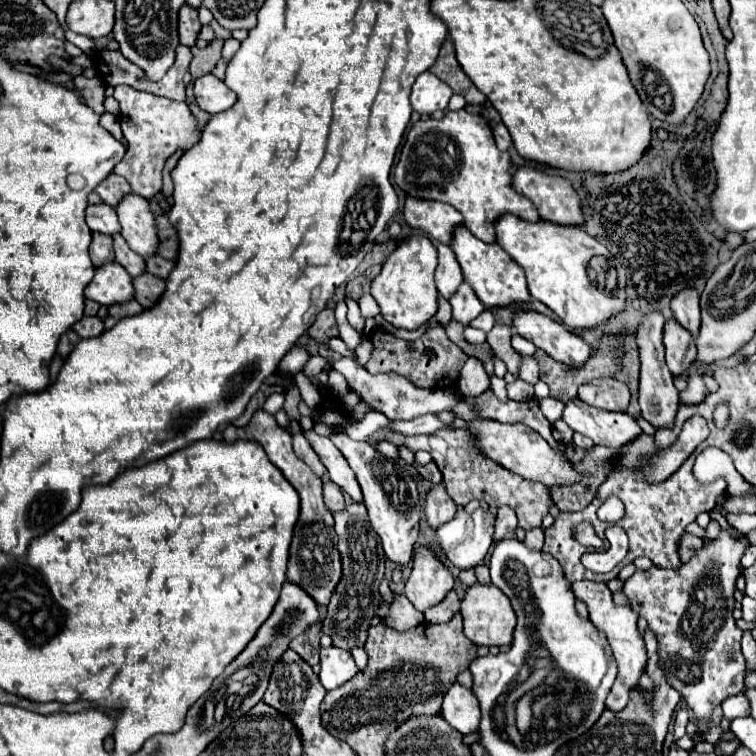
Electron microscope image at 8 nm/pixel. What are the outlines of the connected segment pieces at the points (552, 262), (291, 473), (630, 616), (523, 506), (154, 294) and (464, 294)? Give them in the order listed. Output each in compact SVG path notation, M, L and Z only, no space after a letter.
M503 215L495 223L495 229L497 229L497 243L523 267L531 297L537 299L537 301L541 301L541 303L545 303L569 329L573 329L573 331L593 329L593 327L609 321L611 317L619 315L621 311L625 311L627 295L623 291L625 289L623 285L619 289L615 289L615 291L599 291L589 281L589 277L587 277L587 265L589 265L591 257L595 257L595 255L611 257L611 253L597 239L589 237L581 227L561 227L561 225L555 225L555 223L543 221L543 219L539 219L537 223L527 223L523 219L519 219L519 217Z
M257 411L249 425L239 429L229 425L223 431L223 439L233 443L237 439L245 439L245 441L257 441L261 443L261 447L265 449L269 461L283 471L285 479L295 487L295 491L299 493L301 499L301 513L293 531L293 541L291 541L291 549L289 549L289 567L287 567L287 581L289 583L297 583L307 595L313 595L313 601L317 603L319 609L325 609L337 583L341 581L341 557L337 551L337 533L333 529L333 515L331 511L325 507L323 497L321 497L321 479L295 455L293 445L291 445L291 433L283 427L279 427L275 423L275 417L265 413L265 411Z
M575 581L573 583L573 593L577 599L583 599L589 607L589 619L593 625L603 631L611 643L613 657L619 665L619 675L617 681L607 697L607 709L611 711L621 711L629 703L629 693L631 689L639 687L639 679L645 673L647 667L647 651L645 651L645 641L643 635L637 629L637 619L639 615L631 611L631 607L621 607L613 603L613 593L605 583L595 583L595 581Z
M441 429L441 431L435 431L433 435L429 435L429 447L431 447L429 453L431 453L433 461L437 463L441 475L443 475L445 489L447 489L449 497L457 505L465 507L471 499L477 499L477 501L485 499L489 507L509 505L509 507L515 509L521 529L529 531L529 529L541 527L543 517L547 515L549 507L553 505L545 485L521 479L519 475L513 475L511 471L503 469L501 465L493 463L491 459L485 459L477 451L477 447L473 445L473 441L465 433L465 429L455 429L455 431Z
M149 273L137 277L133 285L135 285L135 299L143 305L143 309L153 307L159 301L159 295L163 295L165 291L165 281Z
M461 283L461 287L451 295L449 299L453 307L453 319L457 319L463 325L469 325L477 315L485 311L485 305L477 299L477 295L469 289L469 283Z

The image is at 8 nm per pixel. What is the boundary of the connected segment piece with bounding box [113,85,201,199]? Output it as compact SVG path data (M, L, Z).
M129 85L115 87L115 95L119 101L121 113L119 123L127 141L127 153L123 157L125 165L117 165L115 173L125 177L133 191L145 199L155 197L161 193L161 173L165 167L165 161L175 151L187 151L201 139L201 131L197 125L197 119L189 111L187 103L177 103L165 97L157 97L145 91L137 91Z

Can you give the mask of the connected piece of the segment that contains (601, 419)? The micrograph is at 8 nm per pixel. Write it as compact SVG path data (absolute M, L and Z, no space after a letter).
M573 399L565 405L563 421L577 433L593 439L597 445L621 449L641 435L641 427L635 417L625 411L603 411L595 409L581 399Z

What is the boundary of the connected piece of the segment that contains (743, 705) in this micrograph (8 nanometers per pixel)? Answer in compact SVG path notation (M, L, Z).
M739 693L739 695L733 695L729 699L723 701L723 715L727 719L737 719L737 717L747 717L751 713L751 707L749 707L749 699L745 697L745 693Z

